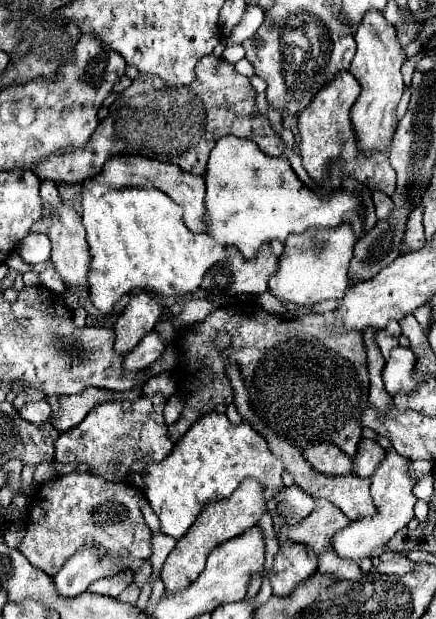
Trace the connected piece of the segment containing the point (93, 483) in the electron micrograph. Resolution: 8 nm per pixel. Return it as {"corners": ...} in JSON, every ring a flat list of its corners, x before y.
{"corners":[[70,473,42,483,32,501,44,511,40,521,26,523,26,535,18,549,38,569,50,577,80,547,96,547,112,557,146,559,152,553,152,533,140,511,140,489,126,483,112,483,92,473]]}

